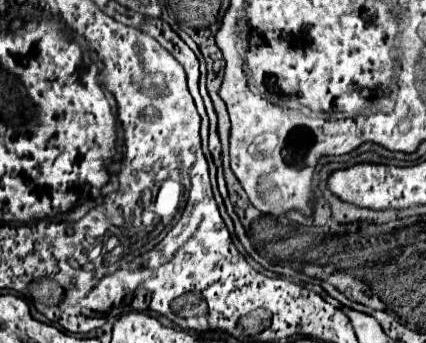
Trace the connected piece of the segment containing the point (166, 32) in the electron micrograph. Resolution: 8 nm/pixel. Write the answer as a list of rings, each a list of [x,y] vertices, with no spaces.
[[[160,19],[150,21],[150,23],[142,23],[140,31],[148,31],[148,35],[154,35],[156,41],[184,67],[186,77],[188,77],[188,89],[192,93],[196,108],[201,116],[201,129],[200,136],[202,141],[202,150],[209,166],[209,176],[212,186],[213,196],[218,205],[220,215],[229,230],[232,240],[237,240],[235,236],[234,224],[226,212],[224,201],[219,193],[217,186],[217,168],[212,159],[211,153],[208,148],[209,136],[209,119],[205,110],[203,99],[198,93],[198,57],[194,55],[194,51],[170,29],[170,25],[162,23]]]

